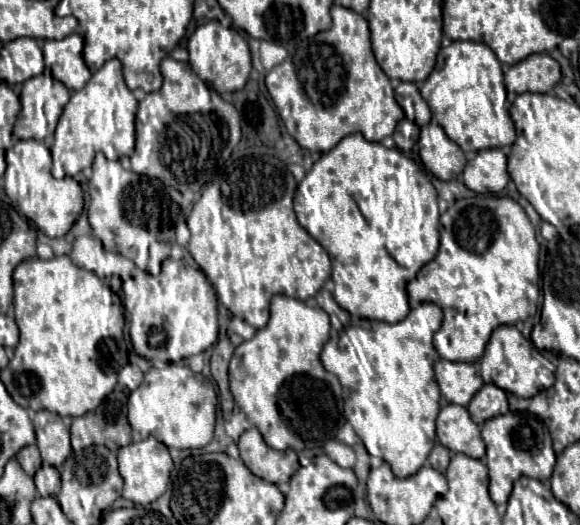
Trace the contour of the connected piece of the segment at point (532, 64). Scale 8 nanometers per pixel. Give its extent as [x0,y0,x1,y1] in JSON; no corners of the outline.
[504,53,560,93]

